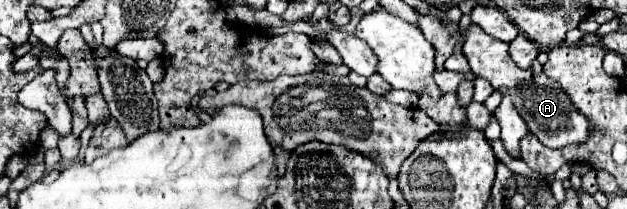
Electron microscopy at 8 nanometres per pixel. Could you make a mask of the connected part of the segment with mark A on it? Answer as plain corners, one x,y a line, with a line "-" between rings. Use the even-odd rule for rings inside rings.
472,24
468,28
466,38
464,38
462,52
466,54
466,58
470,62
470,70
476,76
486,78
494,86
494,90
498,90
502,94
508,94
512,98
518,114
522,114
522,118
526,120
528,130
546,148
558,150
558,148
564,148
566,144
586,144
586,140
588,140
588,120
582,116
582,112
576,112
574,104
570,104
570,98
566,96
566,92
562,92
560,84
550,80
544,72
536,74
530,68
528,70
518,68
510,60
506,42
494,40
492,36
482,32
482,28

